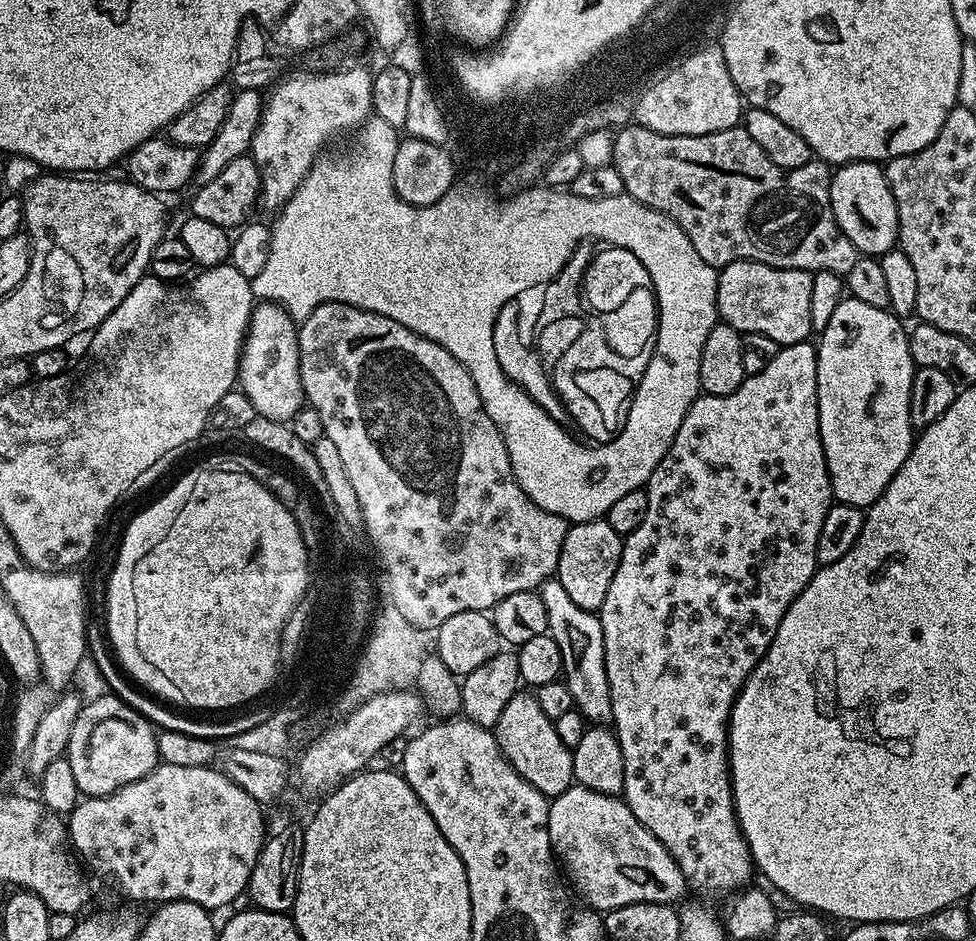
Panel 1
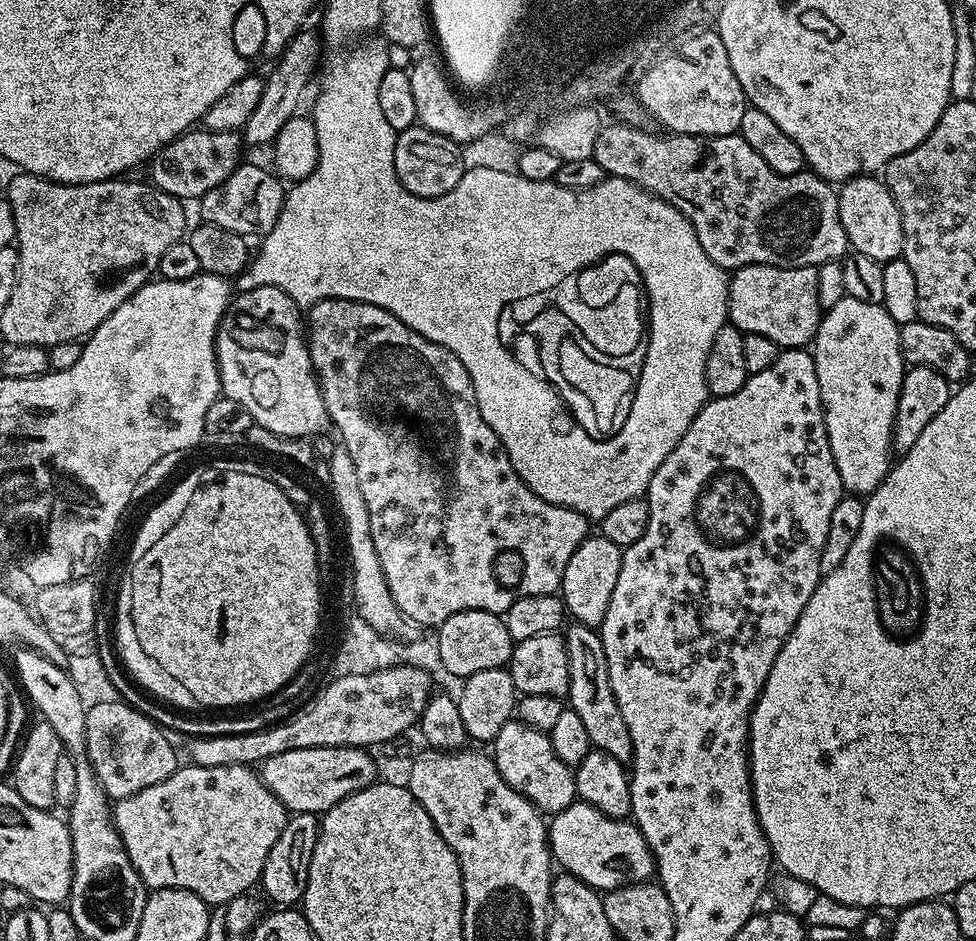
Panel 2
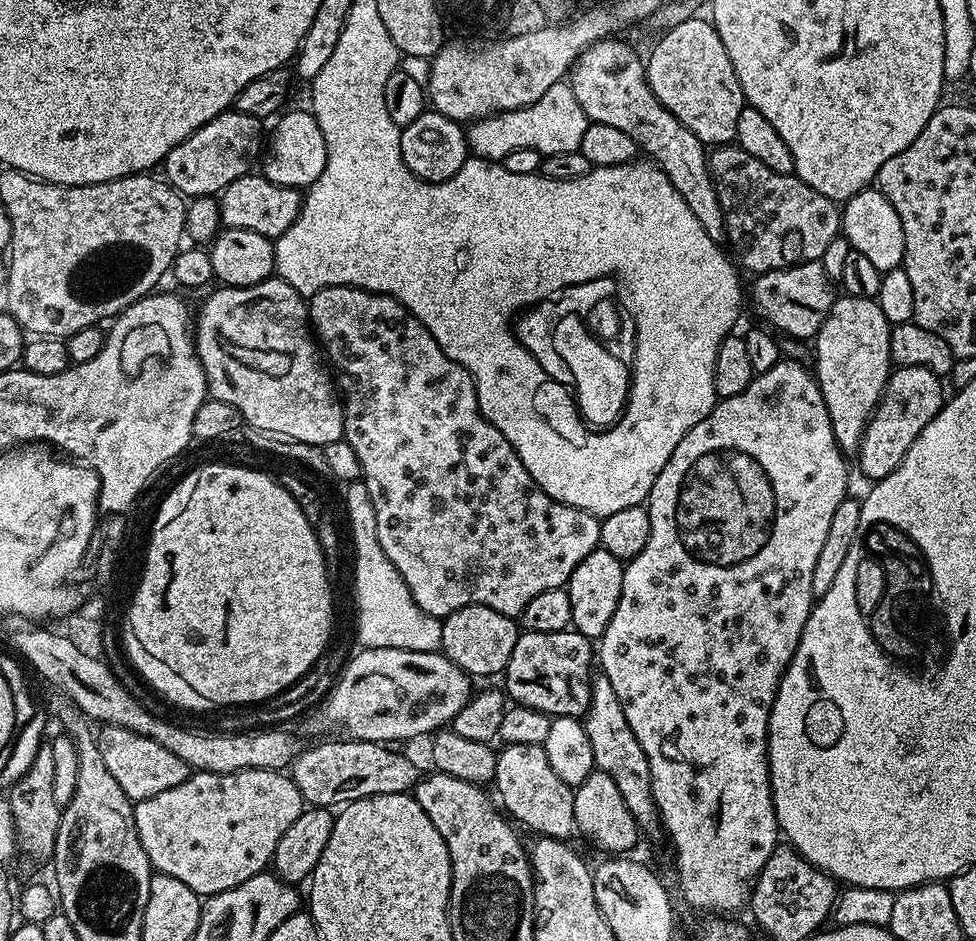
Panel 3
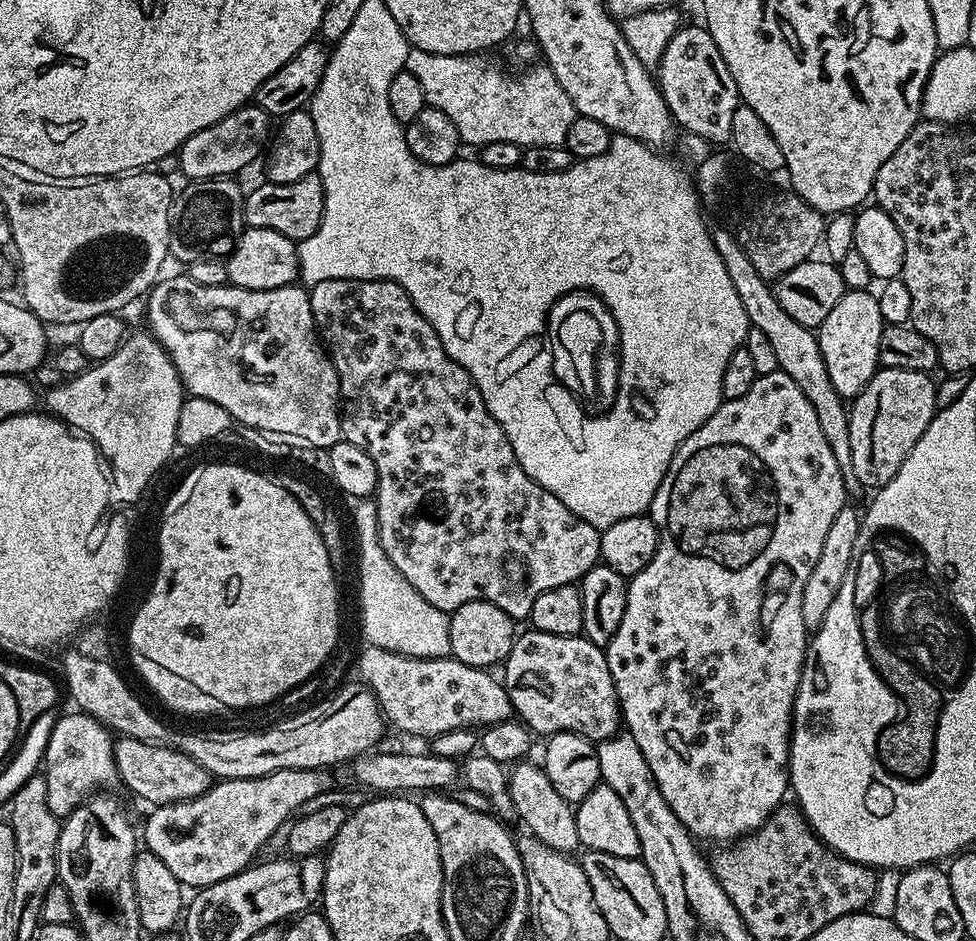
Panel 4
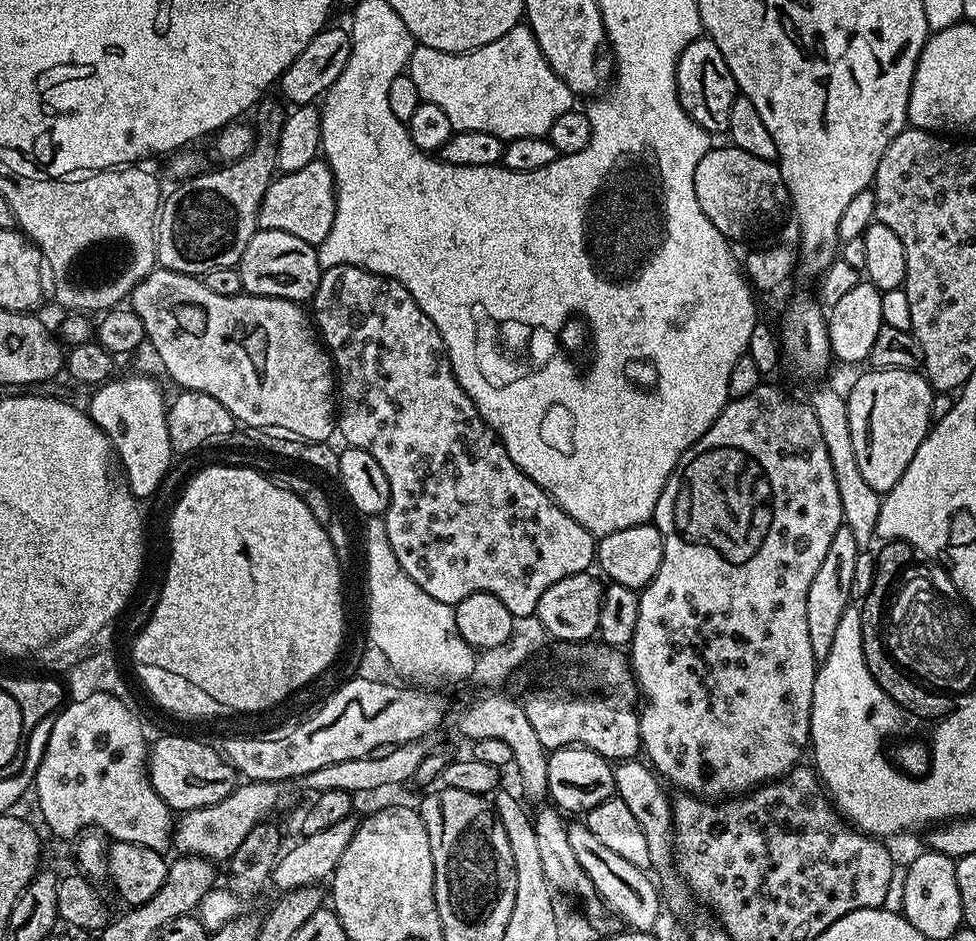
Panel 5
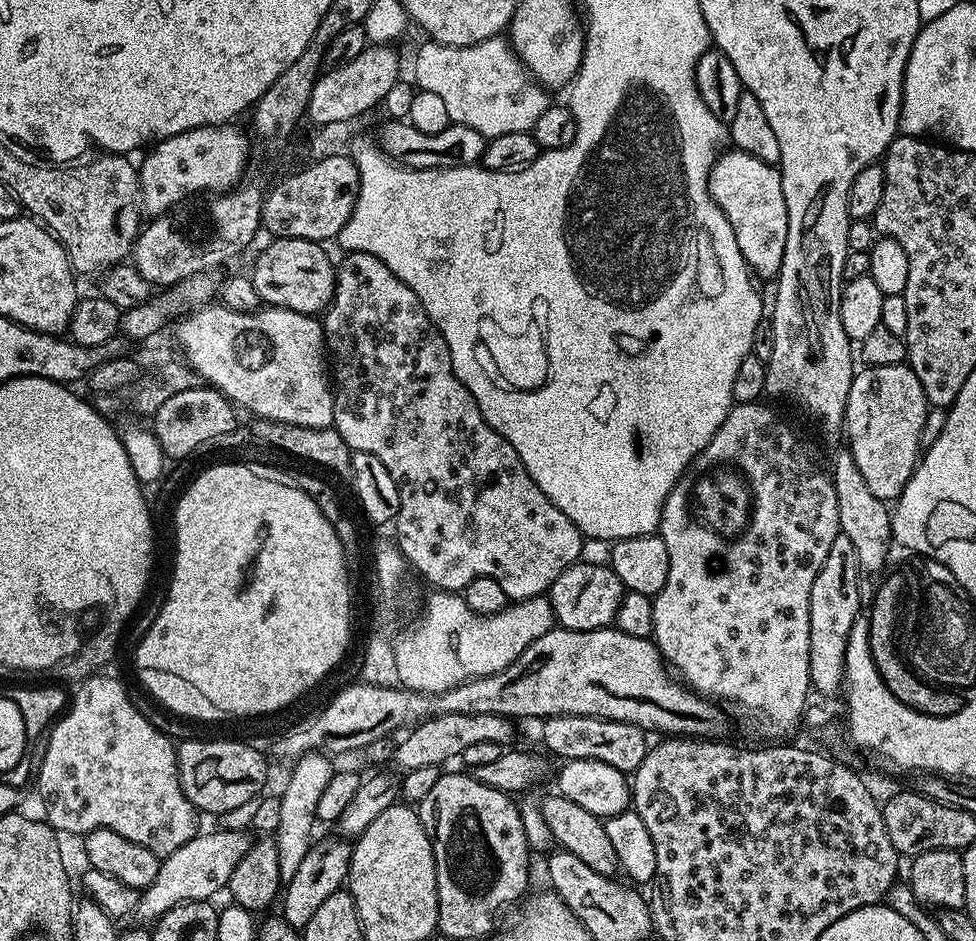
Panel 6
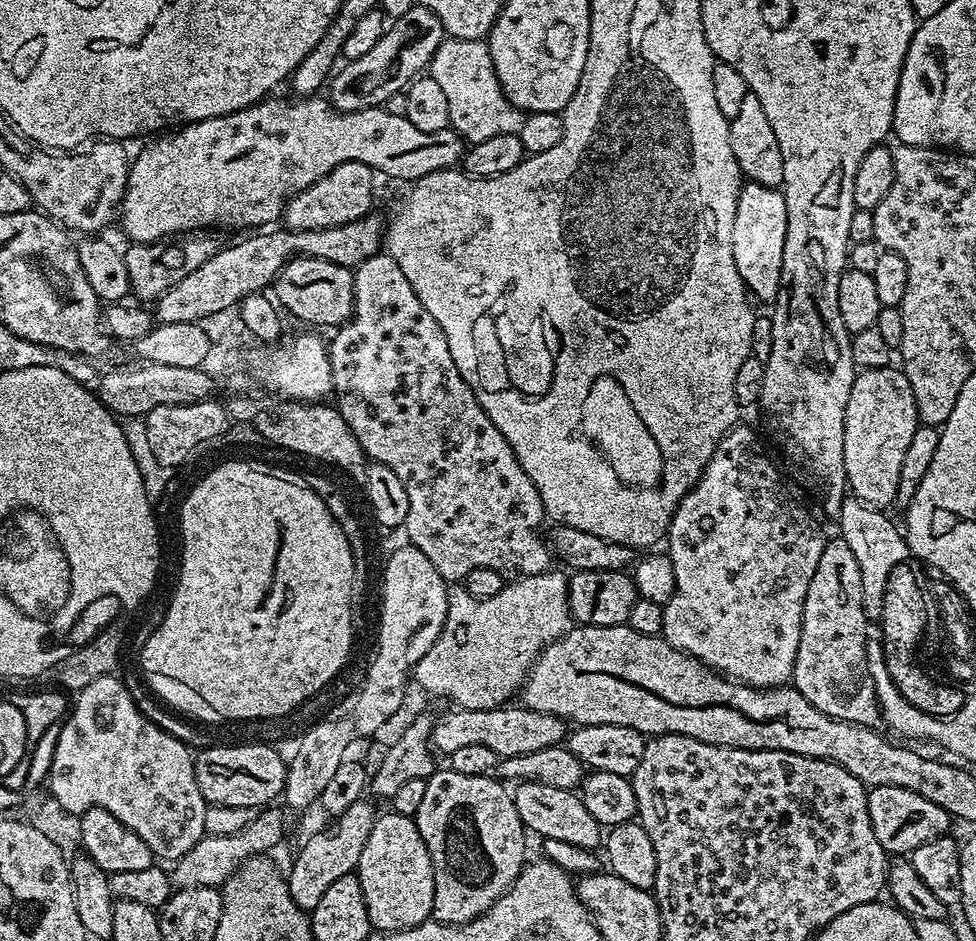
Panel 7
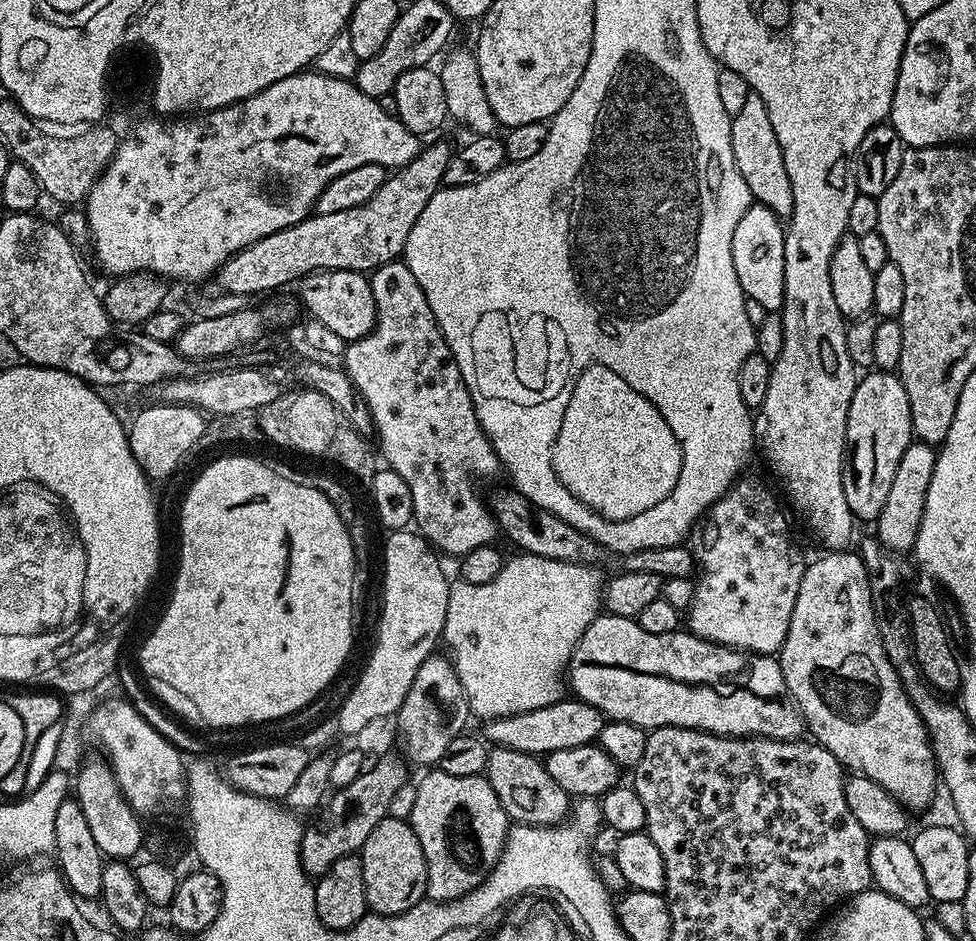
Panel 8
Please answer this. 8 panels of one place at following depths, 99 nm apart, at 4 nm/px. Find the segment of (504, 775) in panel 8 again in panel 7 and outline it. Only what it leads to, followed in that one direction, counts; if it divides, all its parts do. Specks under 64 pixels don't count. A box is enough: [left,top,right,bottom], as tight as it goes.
[514,780,602,850]

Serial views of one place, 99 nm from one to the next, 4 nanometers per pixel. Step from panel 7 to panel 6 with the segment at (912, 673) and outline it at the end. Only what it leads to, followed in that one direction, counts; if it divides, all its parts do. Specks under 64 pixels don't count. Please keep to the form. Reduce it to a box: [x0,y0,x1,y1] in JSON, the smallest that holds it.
[867,573,960,716]

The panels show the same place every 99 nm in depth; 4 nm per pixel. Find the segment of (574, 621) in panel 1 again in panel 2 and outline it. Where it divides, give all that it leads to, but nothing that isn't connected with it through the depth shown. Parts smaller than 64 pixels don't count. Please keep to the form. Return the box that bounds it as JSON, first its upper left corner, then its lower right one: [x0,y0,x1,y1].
[563,622,631,762]

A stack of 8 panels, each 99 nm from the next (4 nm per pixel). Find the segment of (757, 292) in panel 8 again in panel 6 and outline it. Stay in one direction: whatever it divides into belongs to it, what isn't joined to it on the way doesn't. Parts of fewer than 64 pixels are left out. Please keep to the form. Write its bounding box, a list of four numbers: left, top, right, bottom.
[708,148,789,279]

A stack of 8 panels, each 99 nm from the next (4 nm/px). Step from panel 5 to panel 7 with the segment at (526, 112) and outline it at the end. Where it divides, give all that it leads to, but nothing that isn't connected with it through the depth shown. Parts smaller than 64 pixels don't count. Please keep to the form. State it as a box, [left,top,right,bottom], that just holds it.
[430,38,525,145]

